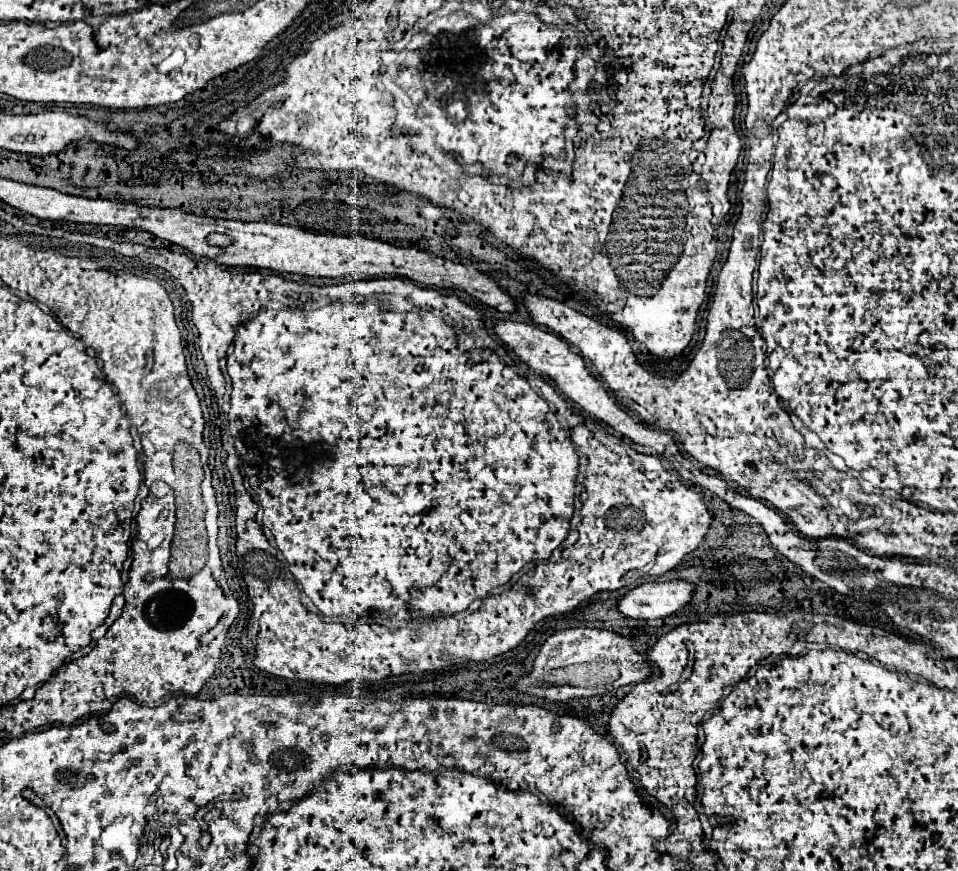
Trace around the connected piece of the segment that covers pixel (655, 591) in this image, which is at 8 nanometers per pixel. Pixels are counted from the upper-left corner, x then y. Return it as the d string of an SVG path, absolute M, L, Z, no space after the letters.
M688 581L644 583L626 593L618 603L618 609L632 619L648 621L668 617L692 601L694 589L696 587Z

